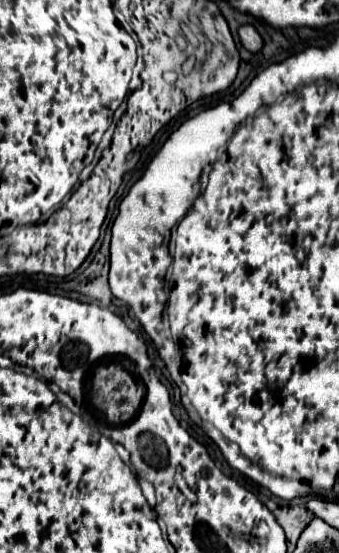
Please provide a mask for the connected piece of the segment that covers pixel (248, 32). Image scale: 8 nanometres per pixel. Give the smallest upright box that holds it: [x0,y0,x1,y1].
[238,25,262,53]

